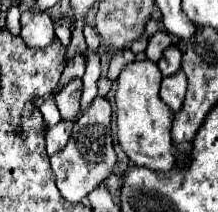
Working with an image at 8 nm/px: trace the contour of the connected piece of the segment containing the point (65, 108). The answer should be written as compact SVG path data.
M72 79L54 93L56 107L64 121L74 121L74 117L80 113L80 97L82 97L82 79Z

